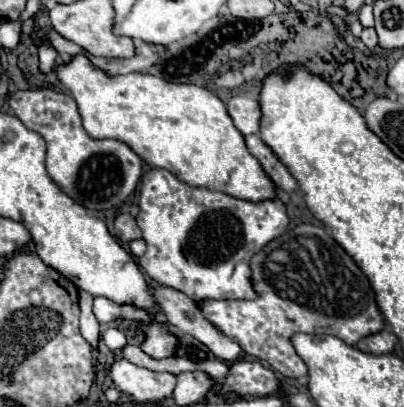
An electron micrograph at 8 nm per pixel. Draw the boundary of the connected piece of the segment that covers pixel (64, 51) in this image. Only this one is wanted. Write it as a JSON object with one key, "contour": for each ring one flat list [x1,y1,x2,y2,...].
{"contour":[[38,29,38,31,34,33,36,43,38,43,42,37,48,37,50,43,54,45,54,49,56,49,62,57,74,57,74,55,78,55,78,53,84,53,84,49,82,49,80,45,76,45,76,43,72,43,72,41,68,41,68,39,64,39,64,37,58,35,54,29]]}

